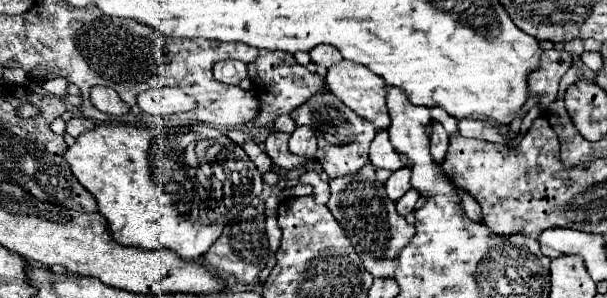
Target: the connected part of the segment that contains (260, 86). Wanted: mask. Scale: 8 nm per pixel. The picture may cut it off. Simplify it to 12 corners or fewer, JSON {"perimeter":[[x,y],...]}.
{"perimeter":[[259,50],[247,64],[257,126],[291,114],[323,88],[293,54]]}

